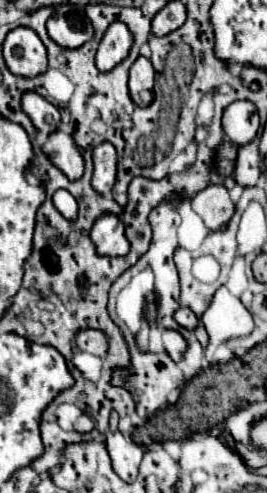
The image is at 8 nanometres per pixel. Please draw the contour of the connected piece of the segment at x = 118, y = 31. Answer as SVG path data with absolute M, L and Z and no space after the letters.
M113 22L97 48L97 68L101 72L109 72L111 68L115 68L129 54L131 44L133 36L127 26L123 22Z

